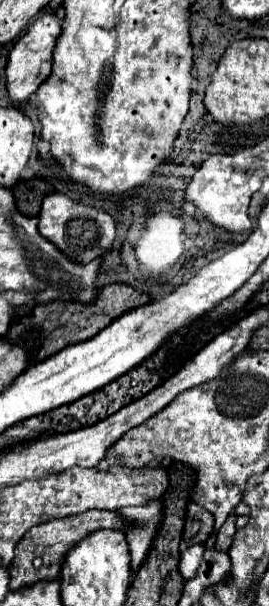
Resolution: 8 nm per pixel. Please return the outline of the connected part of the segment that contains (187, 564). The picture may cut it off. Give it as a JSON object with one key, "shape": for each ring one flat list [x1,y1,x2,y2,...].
{"shape":[[193,545,193,547,187,547,181,555,181,563,179,563,179,571,185,579,193,579,199,565,201,565,201,557,203,557,203,545]]}

